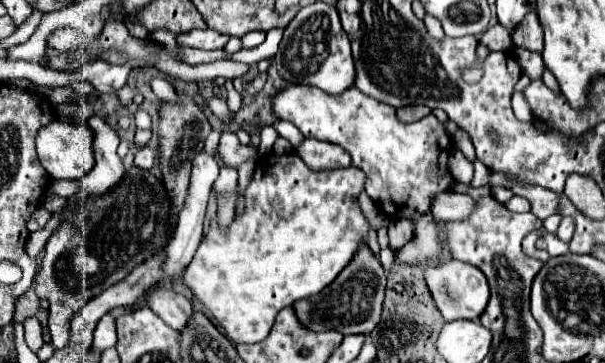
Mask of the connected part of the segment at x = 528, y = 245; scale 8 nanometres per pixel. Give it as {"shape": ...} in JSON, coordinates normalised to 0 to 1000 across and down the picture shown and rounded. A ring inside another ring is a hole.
{"shape":[[[894,625],[893,631],[873,645],[864,658],[864,694],[868,694],[868,700],[874,700],[874,705],[881,705],[881,711],[891,711],[891,716],[898,716],[898,722],[901,722],[901,716],[907,711],[907,705],[904,705],[904,694],[898,694],[898,689],[891,689],[891,683],[884,678],[898,639],[901,639],[901,628]]]}

